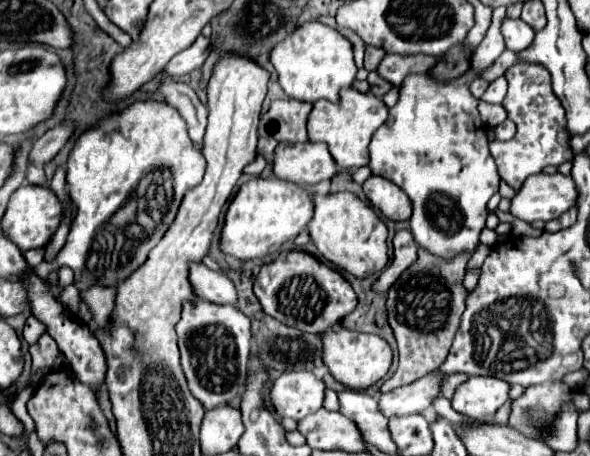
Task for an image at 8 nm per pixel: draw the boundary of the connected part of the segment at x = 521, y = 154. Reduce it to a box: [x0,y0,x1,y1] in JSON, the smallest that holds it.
[490,64,574,190]

